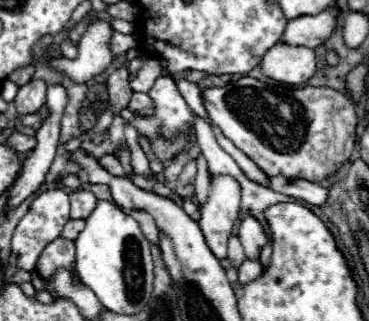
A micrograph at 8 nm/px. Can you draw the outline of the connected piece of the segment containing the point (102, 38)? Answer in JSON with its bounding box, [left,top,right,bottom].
[51,20,113,84]

